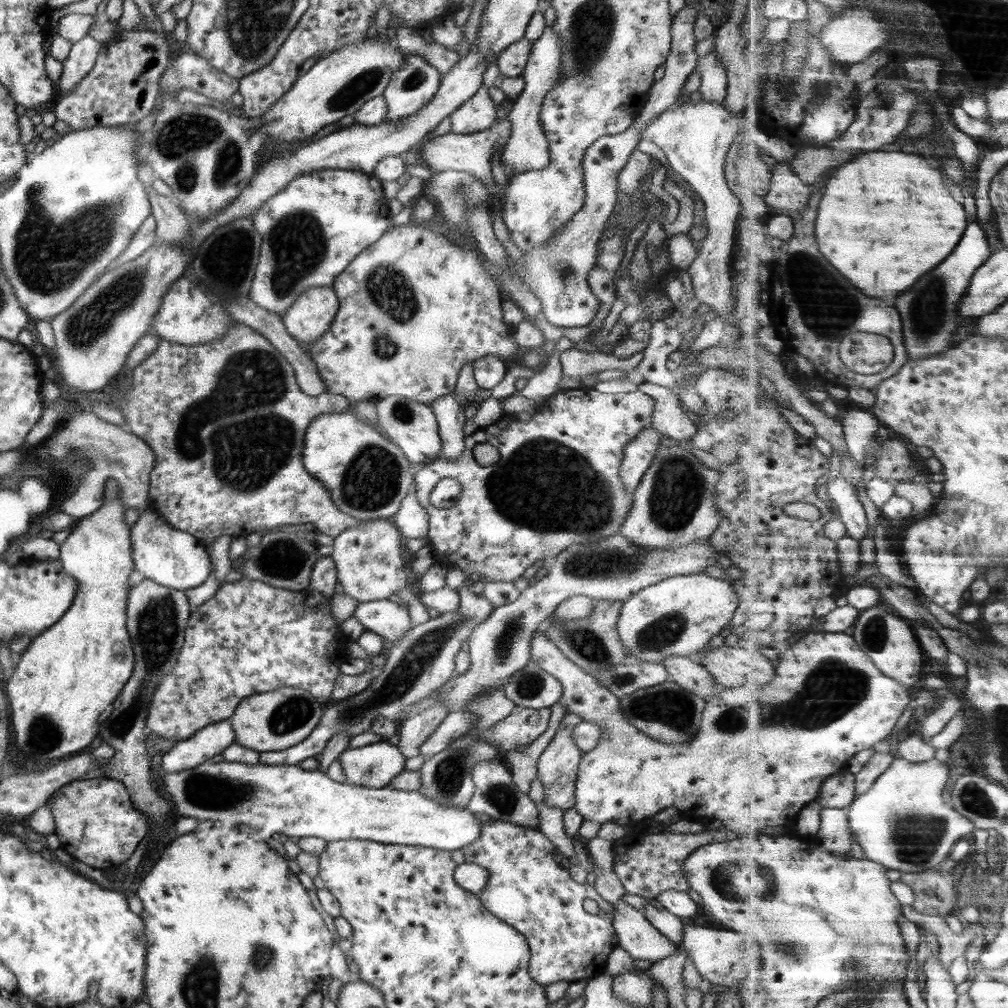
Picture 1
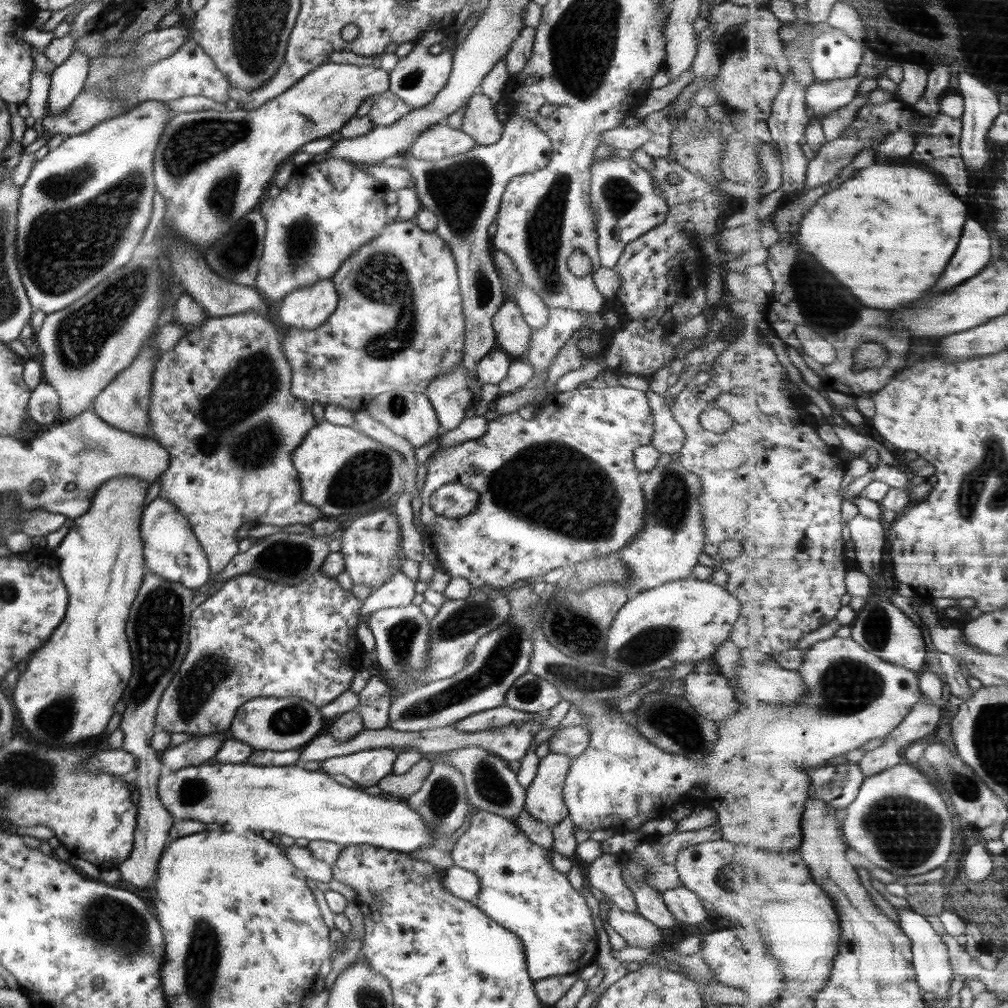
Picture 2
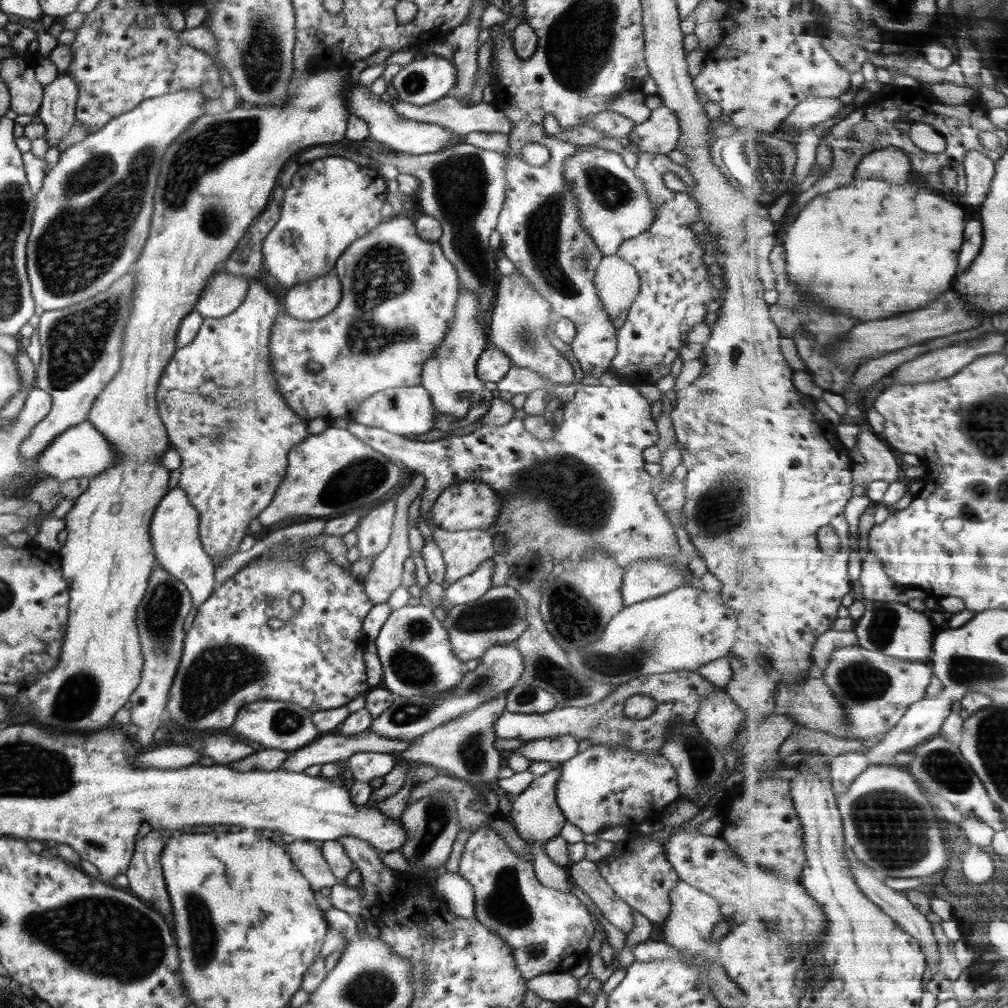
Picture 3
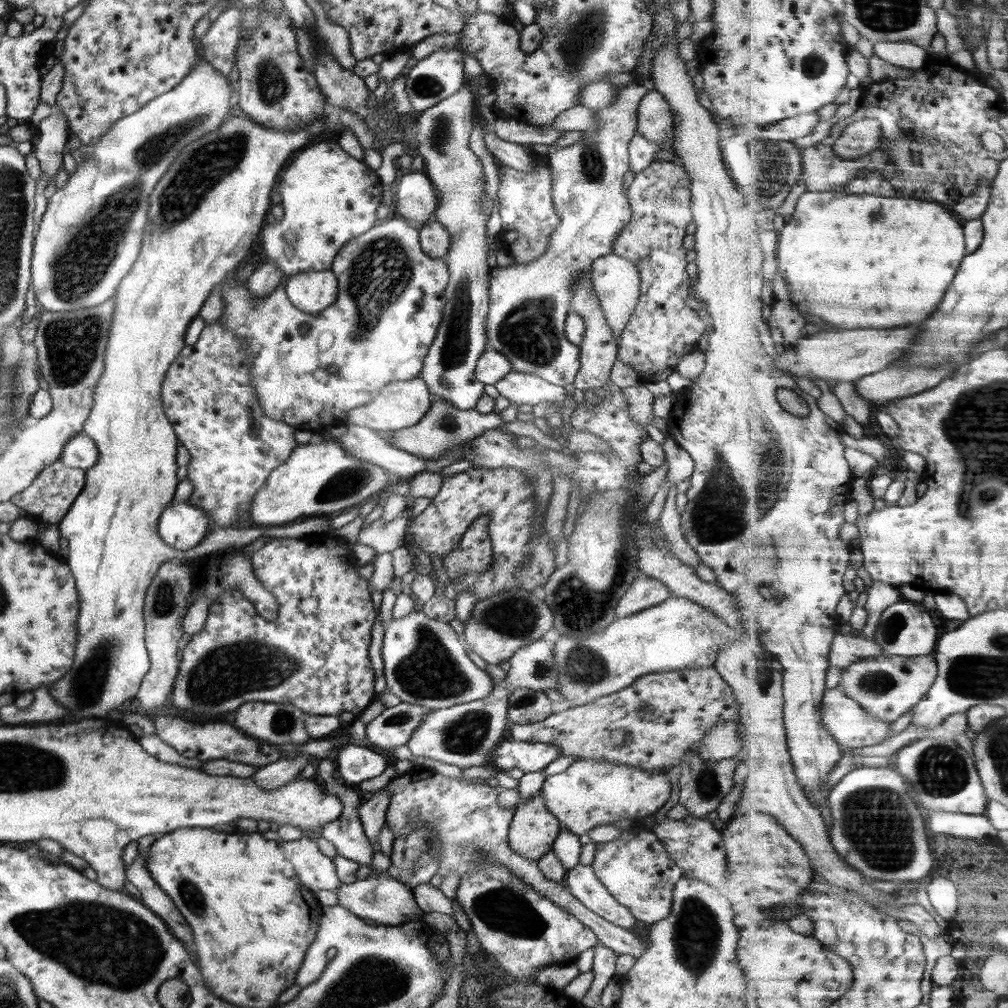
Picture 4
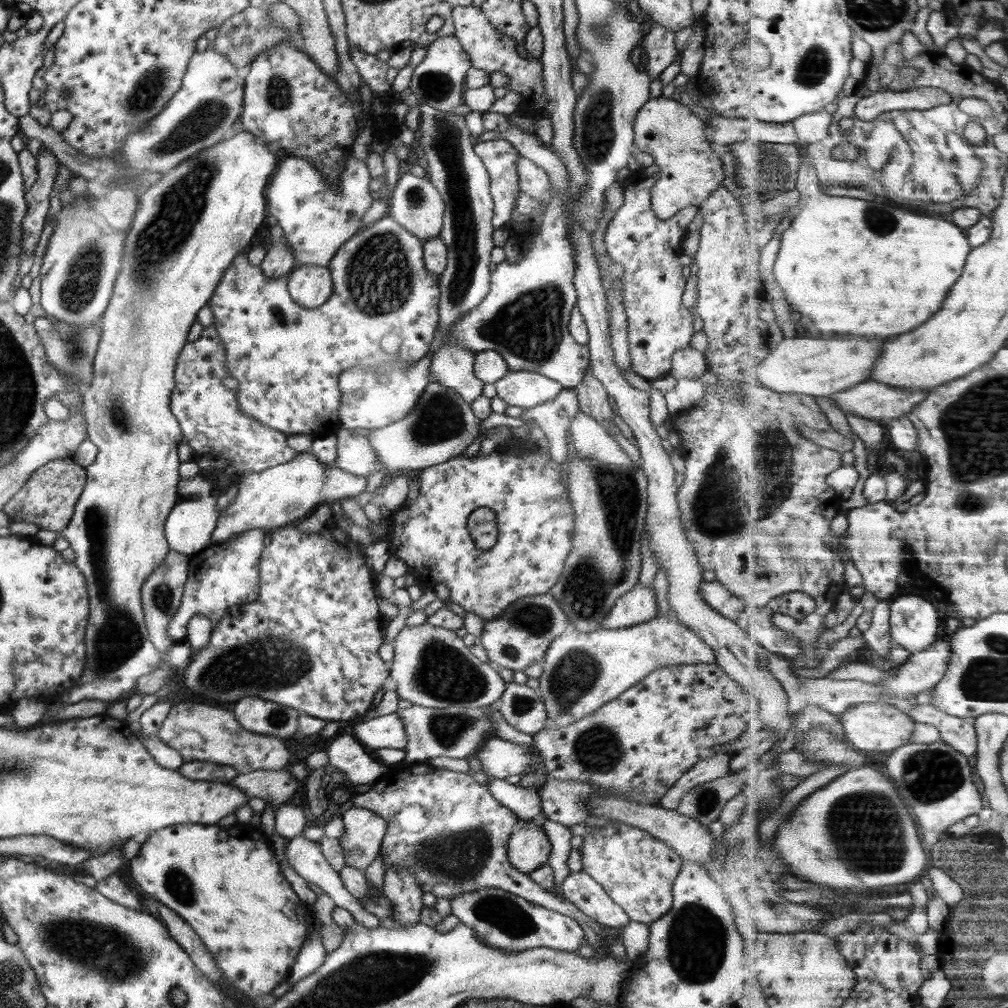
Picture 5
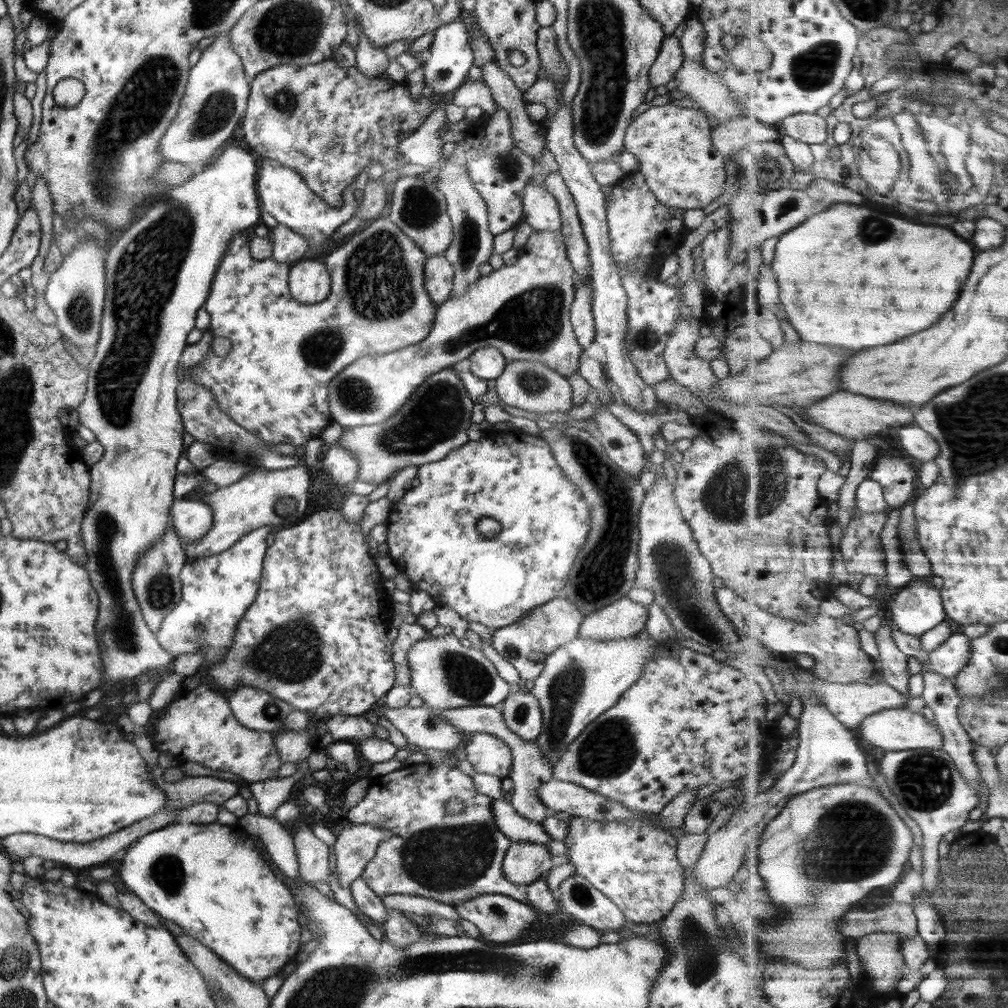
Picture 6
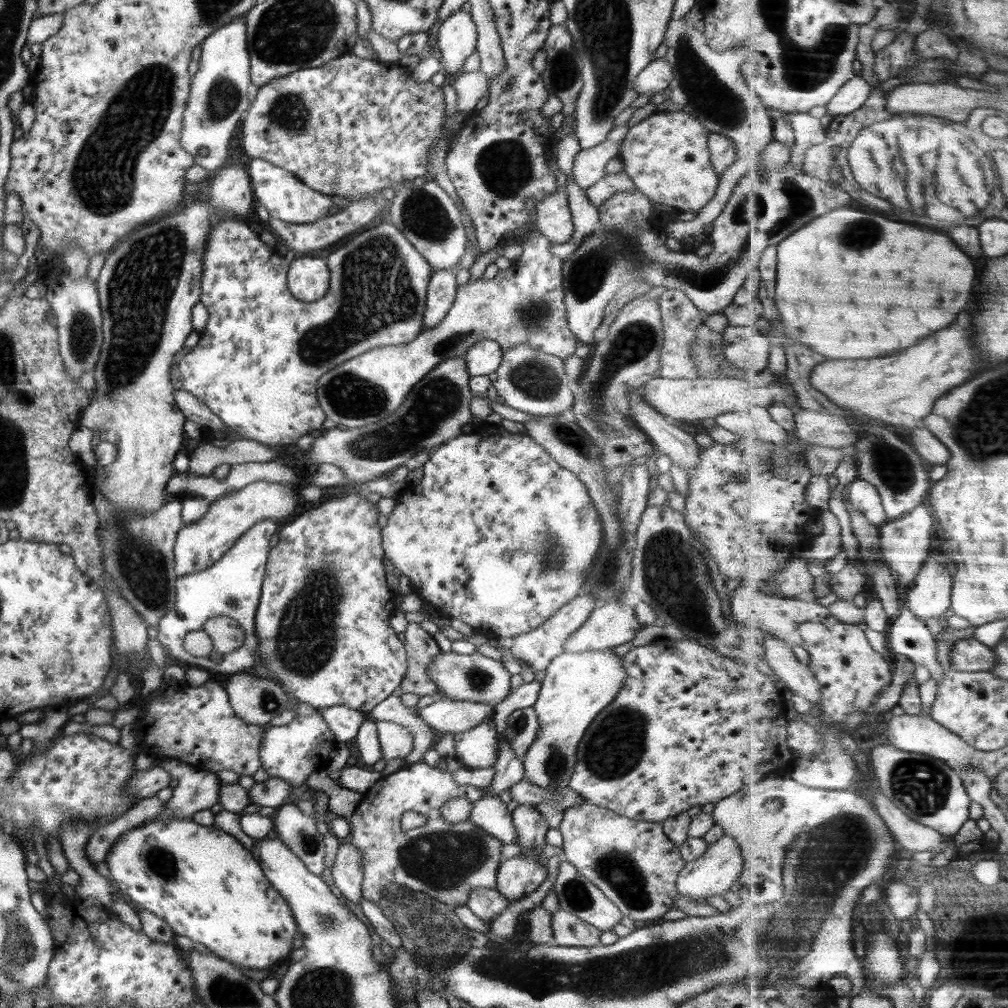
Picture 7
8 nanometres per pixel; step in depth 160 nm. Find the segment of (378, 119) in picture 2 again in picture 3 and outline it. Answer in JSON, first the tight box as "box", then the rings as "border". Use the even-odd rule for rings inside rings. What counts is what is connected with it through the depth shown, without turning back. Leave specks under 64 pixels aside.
{"box":[390,94,512,138],"border":[[[449,94],[434,103],[424,106],[416,106],[403,101],[400,102],[400,100],[396,100],[390,106],[393,106],[394,110],[402,118],[406,118],[406,120],[438,124],[462,138],[474,132],[496,132],[506,135],[506,137],[510,137],[510,133],[512,133],[512,122],[506,118],[504,112],[494,106],[494,103],[486,104],[482,101],[475,106],[467,106],[460,101],[456,101],[456,98],[452,94]]]}

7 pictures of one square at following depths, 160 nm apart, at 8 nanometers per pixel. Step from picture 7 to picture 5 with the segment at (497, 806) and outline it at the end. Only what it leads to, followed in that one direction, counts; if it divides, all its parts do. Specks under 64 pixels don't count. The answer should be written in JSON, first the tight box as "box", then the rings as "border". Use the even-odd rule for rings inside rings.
{"box":[535,817,573,892],"border":[[[540,817],[535,822],[538,822],[538,826],[541,826],[545,834],[548,835],[551,846],[549,863],[553,870],[553,888],[556,892],[561,892],[564,879],[571,873],[567,860],[572,850],[570,839],[573,834],[569,827],[548,820],[546,817]]]}

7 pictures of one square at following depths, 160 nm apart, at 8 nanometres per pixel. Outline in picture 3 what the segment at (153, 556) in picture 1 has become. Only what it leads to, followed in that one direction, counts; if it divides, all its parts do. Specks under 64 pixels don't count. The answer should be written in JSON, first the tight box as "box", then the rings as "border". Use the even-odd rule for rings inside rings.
{"box":[149,487,216,609],"border":[[[180,487],[169,490],[155,508],[149,525],[157,566],[185,585],[191,594],[192,606],[199,609],[216,587],[216,570],[200,542],[198,511],[190,504],[184,490]]]}

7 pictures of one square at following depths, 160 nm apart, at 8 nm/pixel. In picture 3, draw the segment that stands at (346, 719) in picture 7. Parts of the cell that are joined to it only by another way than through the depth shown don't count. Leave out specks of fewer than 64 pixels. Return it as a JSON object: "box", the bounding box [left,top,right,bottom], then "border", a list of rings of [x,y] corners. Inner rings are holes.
{"box":[369,644,524,740],"border":[[[495,644],[484,653],[482,661],[473,672],[466,672],[458,687],[439,694],[417,694],[416,696],[399,696],[378,718],[375,718],[369,730],[390,740],[412,740],[430,729],[448,722],[463,712],[474,710],[479,704],[496,697],[504,697],[524,674],[521,652],[515,644]]]}

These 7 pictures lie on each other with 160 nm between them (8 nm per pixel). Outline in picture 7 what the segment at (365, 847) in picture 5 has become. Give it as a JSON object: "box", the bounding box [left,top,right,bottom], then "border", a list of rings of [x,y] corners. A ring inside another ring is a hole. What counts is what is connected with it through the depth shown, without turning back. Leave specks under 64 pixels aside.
{"box":[331,839,363,904],"border":[[[347,839],[339,844],[334,864],[331,866],[336,888],[344,898],[359,904],[362,891],[363,868],[361,852]]]}

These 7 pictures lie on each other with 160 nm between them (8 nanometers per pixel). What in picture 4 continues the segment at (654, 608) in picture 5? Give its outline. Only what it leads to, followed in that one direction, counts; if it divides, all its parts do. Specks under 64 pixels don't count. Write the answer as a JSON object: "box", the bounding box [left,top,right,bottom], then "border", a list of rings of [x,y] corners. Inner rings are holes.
{"box":[616,576,672,619],"border":[[[636,576],[616,606],[616,619],[640,613],[640,610],[658,605],[672,596],[671,590],[661,581]]]}

